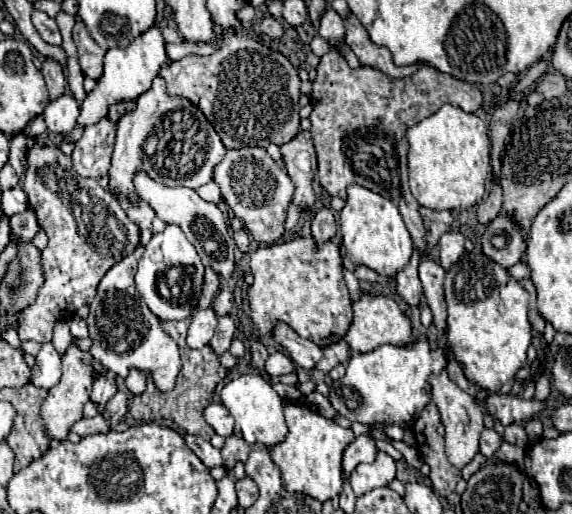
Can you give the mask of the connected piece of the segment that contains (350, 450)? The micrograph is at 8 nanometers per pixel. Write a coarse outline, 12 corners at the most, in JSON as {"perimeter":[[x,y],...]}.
{"perimeter":[[357,436],[343,454],[349,476],[361,462],[373,462],[379,448],[371,436]]}

